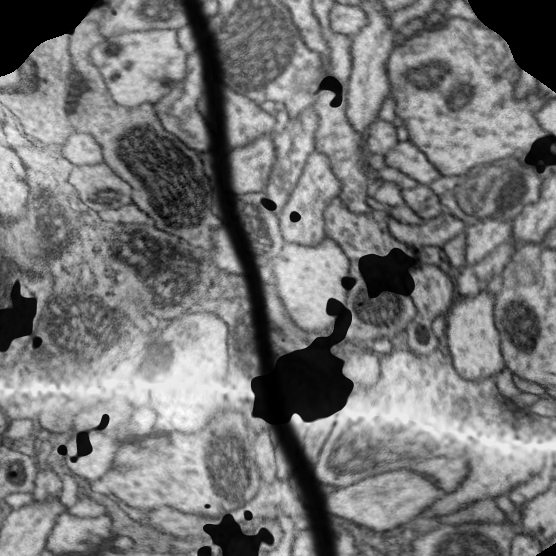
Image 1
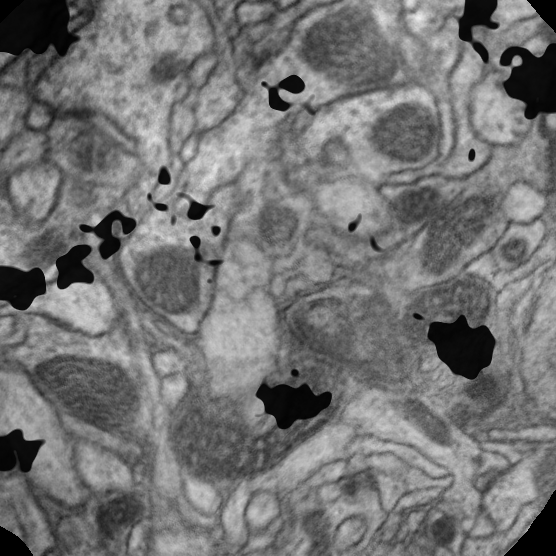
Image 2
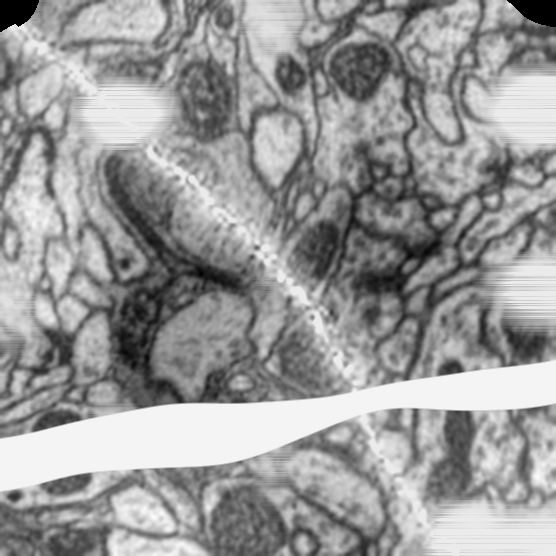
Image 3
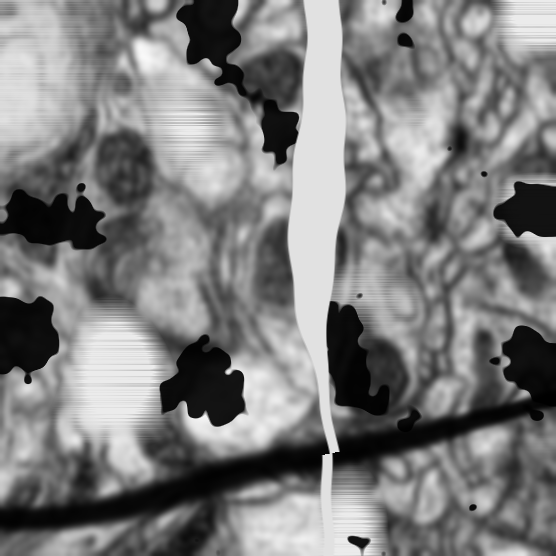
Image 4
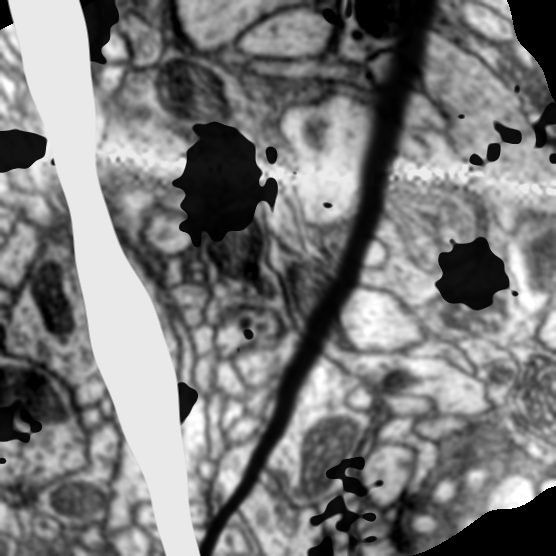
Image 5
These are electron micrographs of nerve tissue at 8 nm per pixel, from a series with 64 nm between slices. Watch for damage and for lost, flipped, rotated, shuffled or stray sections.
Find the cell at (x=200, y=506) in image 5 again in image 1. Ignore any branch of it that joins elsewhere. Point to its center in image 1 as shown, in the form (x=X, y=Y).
(x=347, y=19)

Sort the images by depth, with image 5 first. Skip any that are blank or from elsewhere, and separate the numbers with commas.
5, 3, 4, 2, 1

